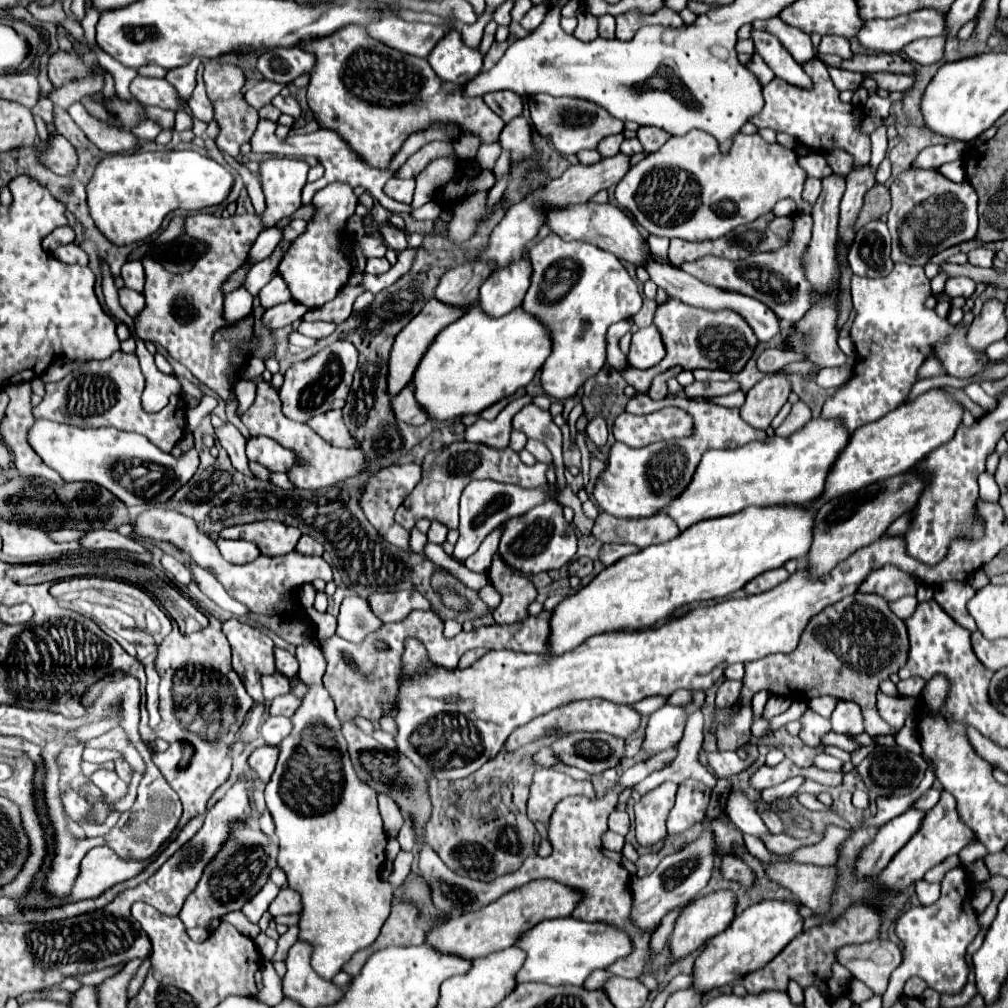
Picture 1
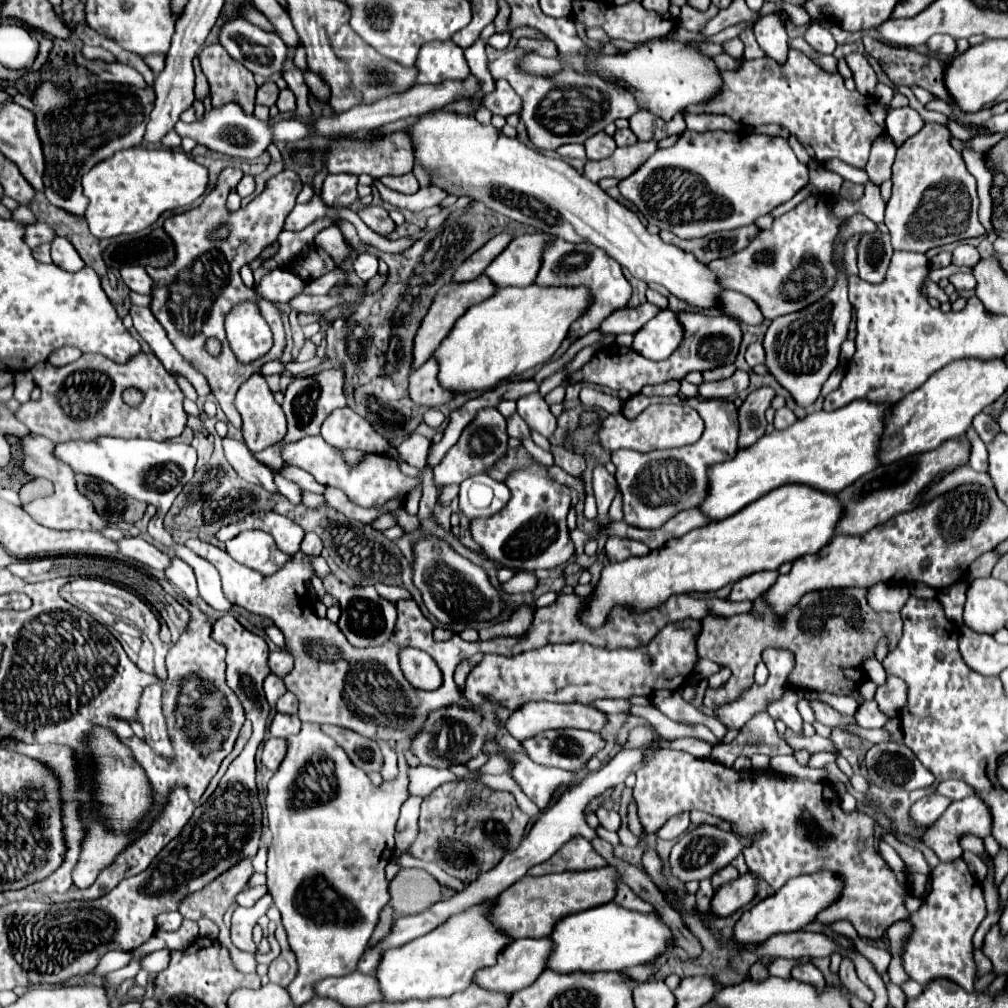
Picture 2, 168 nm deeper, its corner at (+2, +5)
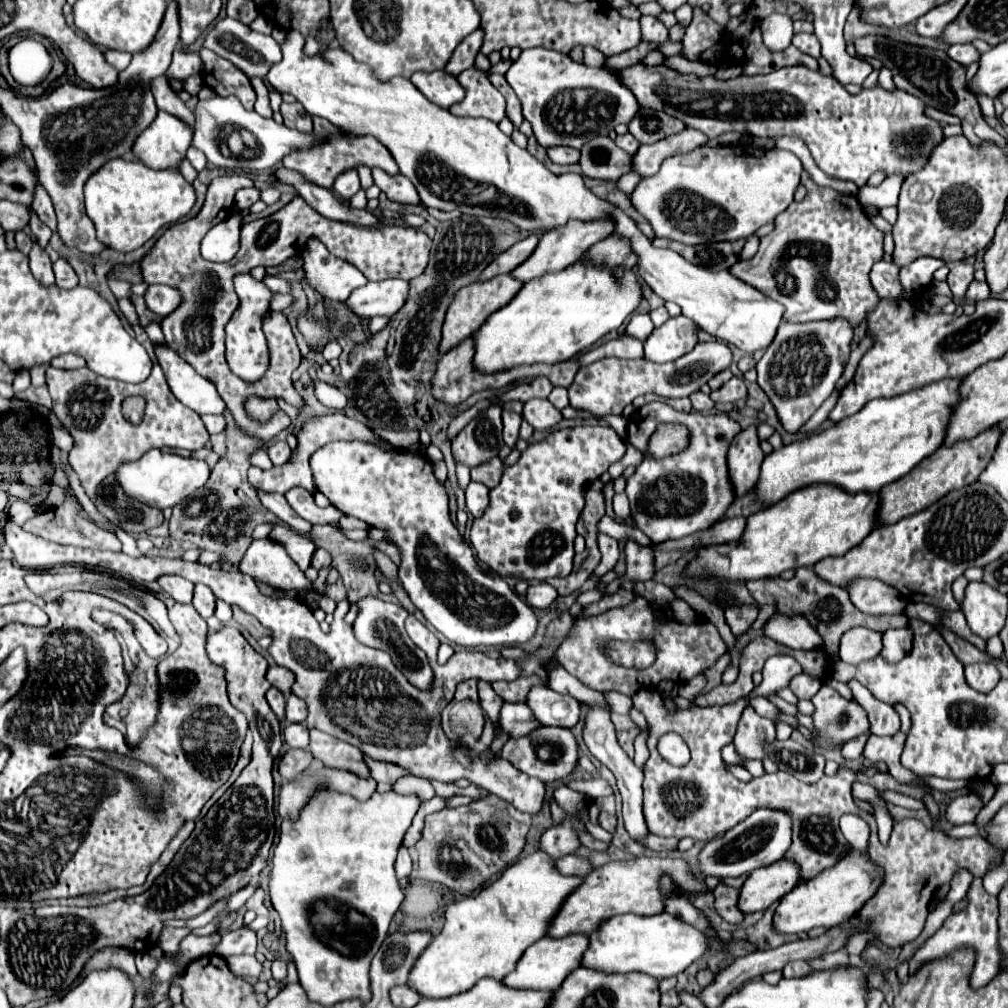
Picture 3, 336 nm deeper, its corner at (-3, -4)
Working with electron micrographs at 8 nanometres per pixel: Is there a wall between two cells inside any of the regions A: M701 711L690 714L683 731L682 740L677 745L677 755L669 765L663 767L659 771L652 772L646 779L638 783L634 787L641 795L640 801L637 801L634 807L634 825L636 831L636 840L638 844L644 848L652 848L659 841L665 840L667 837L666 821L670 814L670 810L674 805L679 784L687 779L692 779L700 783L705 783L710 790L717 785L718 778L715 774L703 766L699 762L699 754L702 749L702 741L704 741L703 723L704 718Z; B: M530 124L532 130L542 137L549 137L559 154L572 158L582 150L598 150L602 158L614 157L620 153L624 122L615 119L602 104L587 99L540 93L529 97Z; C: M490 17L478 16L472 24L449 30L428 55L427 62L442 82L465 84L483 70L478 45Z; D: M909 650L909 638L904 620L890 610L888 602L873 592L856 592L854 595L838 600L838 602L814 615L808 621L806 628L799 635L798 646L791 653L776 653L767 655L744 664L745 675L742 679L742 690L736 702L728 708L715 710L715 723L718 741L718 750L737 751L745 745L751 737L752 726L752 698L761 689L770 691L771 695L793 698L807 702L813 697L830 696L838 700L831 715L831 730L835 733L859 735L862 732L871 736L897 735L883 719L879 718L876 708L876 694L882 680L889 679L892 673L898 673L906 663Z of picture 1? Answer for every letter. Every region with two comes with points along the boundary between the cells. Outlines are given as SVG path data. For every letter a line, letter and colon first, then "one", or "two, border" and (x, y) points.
A: two, border (678, 784), (673, 781), (666, 781), (641, 795)
B: two, border (621, 133), (617, 132), (605, 136), (596, 145), (596, 149)
C: two, border (458, 28), (461, 40), (467, 46), (477, 48)
D: two, border (839, 700), (850, 700), (859, 707), (864, 731)

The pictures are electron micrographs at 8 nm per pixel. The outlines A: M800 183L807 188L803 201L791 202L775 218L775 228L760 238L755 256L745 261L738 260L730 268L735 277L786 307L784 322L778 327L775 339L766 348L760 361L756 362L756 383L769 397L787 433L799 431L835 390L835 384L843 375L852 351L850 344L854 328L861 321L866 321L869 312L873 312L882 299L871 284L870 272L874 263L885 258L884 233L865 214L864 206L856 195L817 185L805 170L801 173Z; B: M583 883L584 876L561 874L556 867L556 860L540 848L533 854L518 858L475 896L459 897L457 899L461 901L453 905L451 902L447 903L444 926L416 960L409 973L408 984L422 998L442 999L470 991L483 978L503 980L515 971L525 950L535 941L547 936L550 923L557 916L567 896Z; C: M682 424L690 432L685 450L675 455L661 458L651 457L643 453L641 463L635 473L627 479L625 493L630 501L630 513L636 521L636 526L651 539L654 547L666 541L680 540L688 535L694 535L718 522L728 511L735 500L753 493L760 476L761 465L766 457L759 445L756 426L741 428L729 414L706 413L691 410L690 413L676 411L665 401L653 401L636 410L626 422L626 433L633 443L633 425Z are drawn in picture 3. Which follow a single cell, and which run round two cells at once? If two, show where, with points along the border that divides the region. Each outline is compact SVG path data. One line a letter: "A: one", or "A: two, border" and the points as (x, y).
A: two, border (784, 322), (800, 323), (841, 317), (854, 327)
B: one
C: two, border (742, 430), (730, 442), (726, 455), (728, 476), (736, 499)

